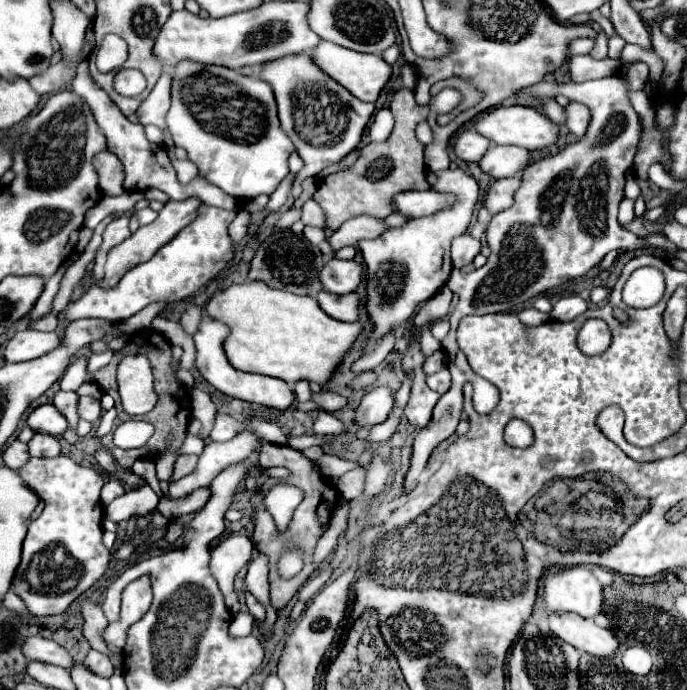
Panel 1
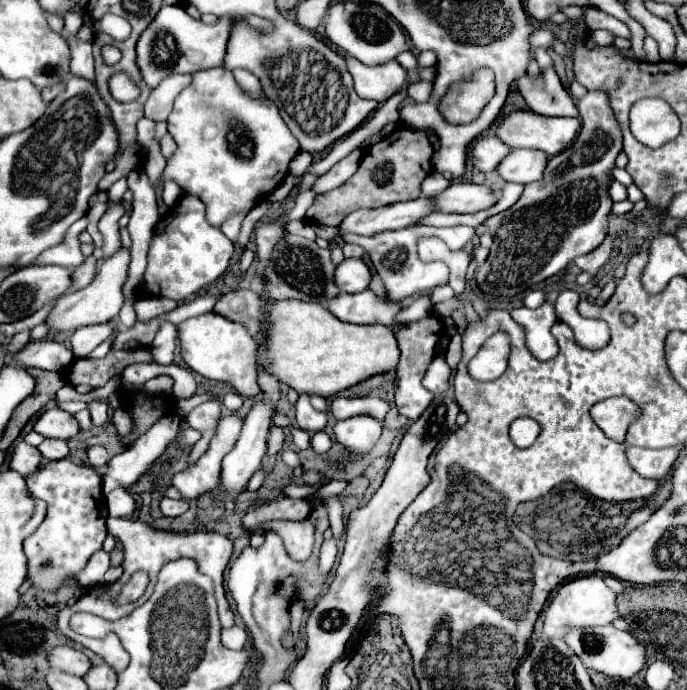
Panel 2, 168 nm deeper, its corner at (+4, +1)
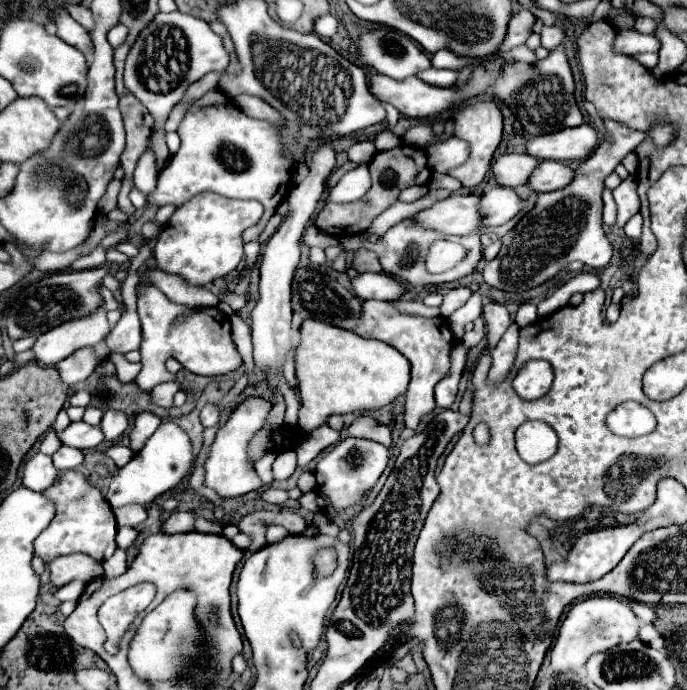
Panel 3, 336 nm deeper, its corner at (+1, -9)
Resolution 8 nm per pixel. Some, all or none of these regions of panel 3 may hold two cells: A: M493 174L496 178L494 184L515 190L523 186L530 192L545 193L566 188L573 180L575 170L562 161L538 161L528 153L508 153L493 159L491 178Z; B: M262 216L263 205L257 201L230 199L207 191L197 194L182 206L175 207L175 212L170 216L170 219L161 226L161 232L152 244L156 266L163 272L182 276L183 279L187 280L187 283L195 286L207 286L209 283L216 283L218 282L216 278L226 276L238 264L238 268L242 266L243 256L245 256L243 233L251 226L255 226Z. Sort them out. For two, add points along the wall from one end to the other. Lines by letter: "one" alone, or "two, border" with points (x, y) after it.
A: two, border (539, 161), (526, 180), (526, 186)
B: one

